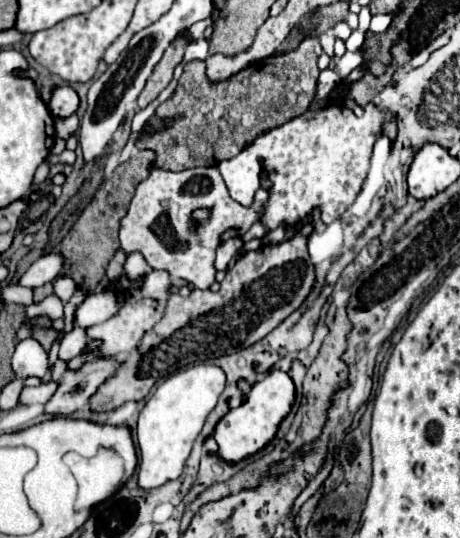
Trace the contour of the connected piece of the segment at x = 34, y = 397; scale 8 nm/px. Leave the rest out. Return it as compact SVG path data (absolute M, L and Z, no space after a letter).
M56 382L40 384L34 388L24 388L20 394L20 404L46 404L52 398L52 392L56 392Z

